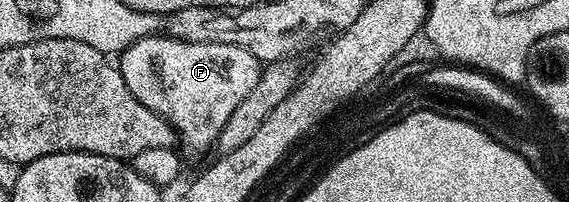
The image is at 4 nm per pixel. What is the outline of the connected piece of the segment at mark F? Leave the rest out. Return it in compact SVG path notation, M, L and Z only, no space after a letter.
M162 32L153 38L136 40L136 44L122 51L116 65L124 76L128 92L132 92L132 96L136 96L144 108L152 108L168 123L187 155L202 154L217 143L224 124L228 124L228 116L232 116L240 100L244 100L244 96L256 88L256 80L261 76L263 67L252 52L244 52L244 48L236 48L236 44L188 44Z

